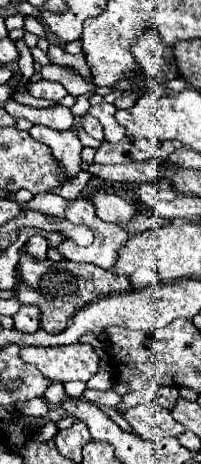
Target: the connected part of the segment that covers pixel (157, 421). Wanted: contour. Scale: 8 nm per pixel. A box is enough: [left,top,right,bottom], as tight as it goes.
[123,405,185,441]

